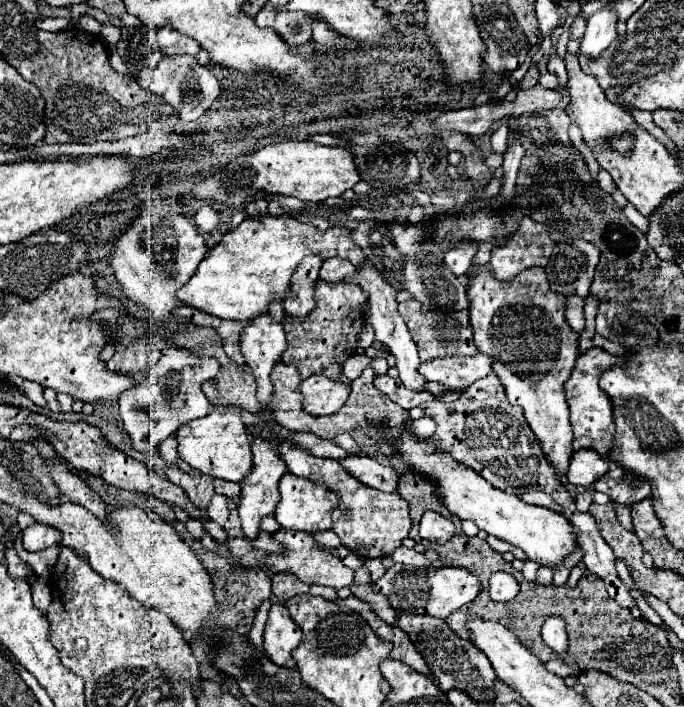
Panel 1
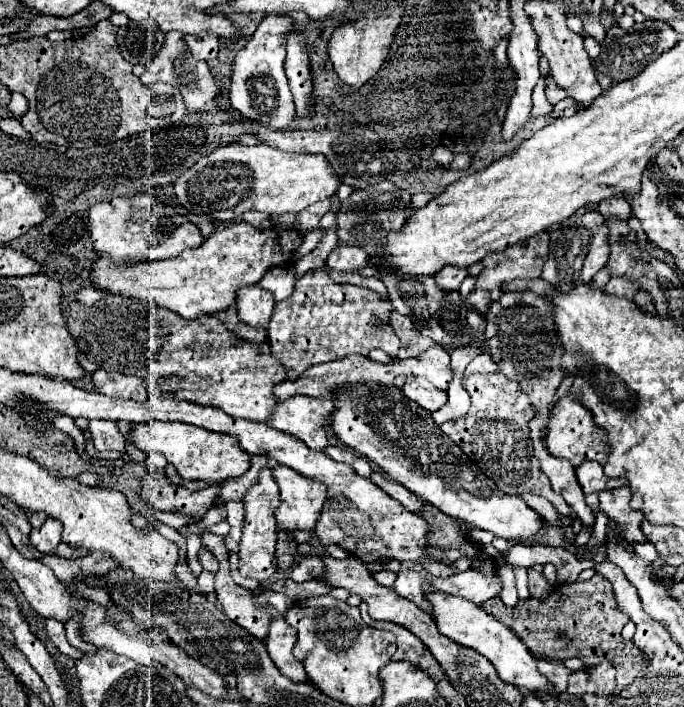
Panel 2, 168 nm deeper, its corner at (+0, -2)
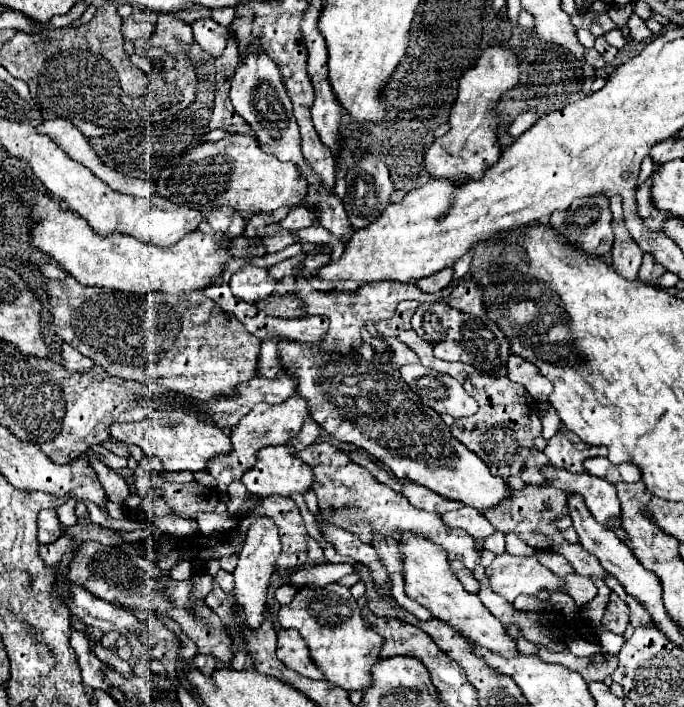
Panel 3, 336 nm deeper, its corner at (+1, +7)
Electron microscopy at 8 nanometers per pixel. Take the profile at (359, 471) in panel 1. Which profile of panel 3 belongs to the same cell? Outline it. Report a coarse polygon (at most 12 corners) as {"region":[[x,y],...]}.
{"region":[[402,482],[400,494],[414,506],[428,512],[444,512],[460,508],[452,500],[432,490]]}

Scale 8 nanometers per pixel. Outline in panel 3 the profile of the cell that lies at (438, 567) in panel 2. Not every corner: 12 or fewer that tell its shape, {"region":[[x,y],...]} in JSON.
{"region":[[452,562],[454,574],[466,591],[479,592],[473,572],[458,562]]}

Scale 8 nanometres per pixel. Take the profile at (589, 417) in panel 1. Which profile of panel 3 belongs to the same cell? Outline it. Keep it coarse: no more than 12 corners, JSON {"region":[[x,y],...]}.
{"region":[[566,428],[548,440],[552,466],[584,472],[586,458],[606,456],[606,448],[580,442]]}

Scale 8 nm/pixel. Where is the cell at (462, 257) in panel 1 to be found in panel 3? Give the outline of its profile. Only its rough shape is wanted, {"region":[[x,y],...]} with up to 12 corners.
{"region":[[444,268],[432,276],[418,280],[422,292],[436,292],[454,278],[452,268]]}

